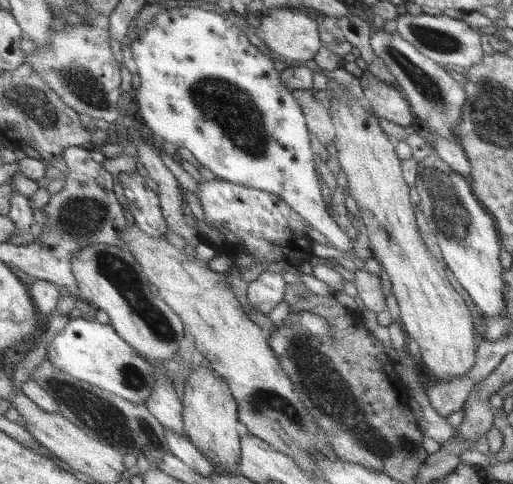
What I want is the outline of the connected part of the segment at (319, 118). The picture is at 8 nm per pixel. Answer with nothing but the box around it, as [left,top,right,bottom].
[291,88,333,146]

